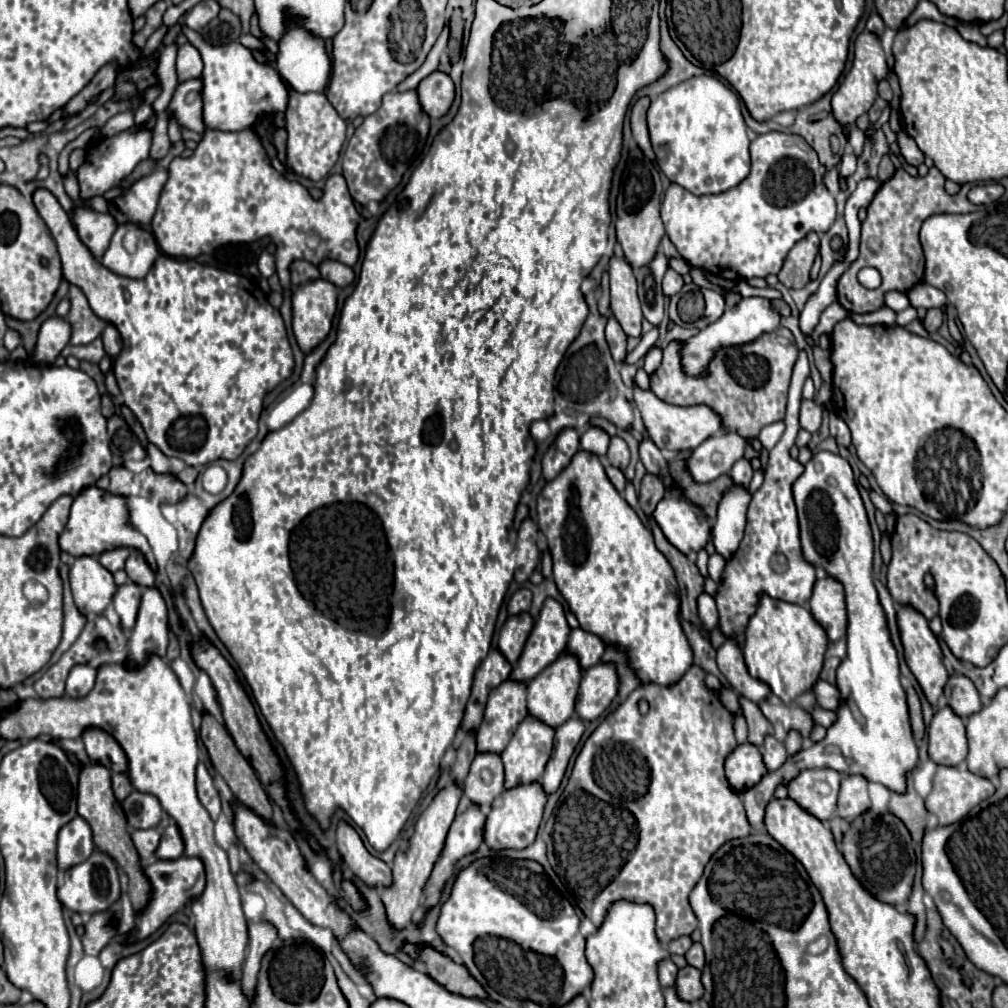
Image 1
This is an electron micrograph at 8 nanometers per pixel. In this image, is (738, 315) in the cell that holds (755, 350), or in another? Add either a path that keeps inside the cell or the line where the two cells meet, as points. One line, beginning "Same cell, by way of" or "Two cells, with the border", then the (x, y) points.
Two cells, with the border (705, 372), (715, 350), (723, 346), (749, 343), (760, 337), (760, 335), (771, 333), (781, 326)

